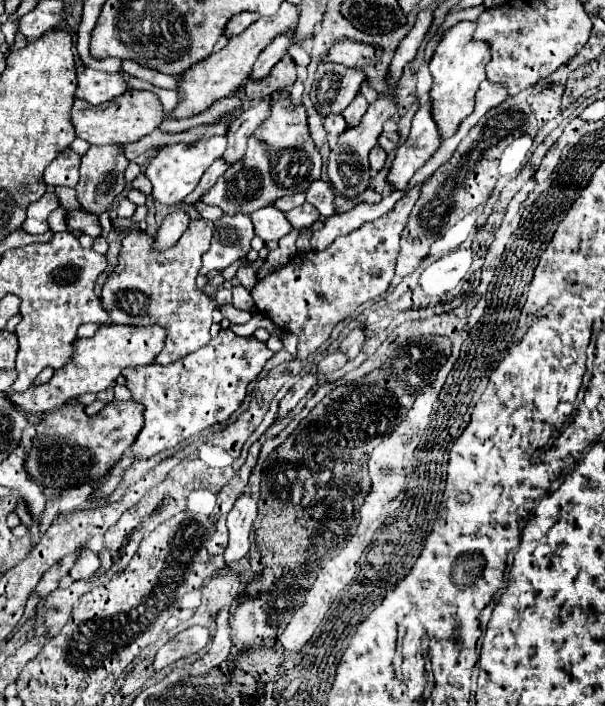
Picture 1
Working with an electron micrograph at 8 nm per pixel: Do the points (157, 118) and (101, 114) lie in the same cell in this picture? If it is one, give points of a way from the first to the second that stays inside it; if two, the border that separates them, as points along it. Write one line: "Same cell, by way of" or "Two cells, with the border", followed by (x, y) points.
Same cell, by way of (129, 130)

